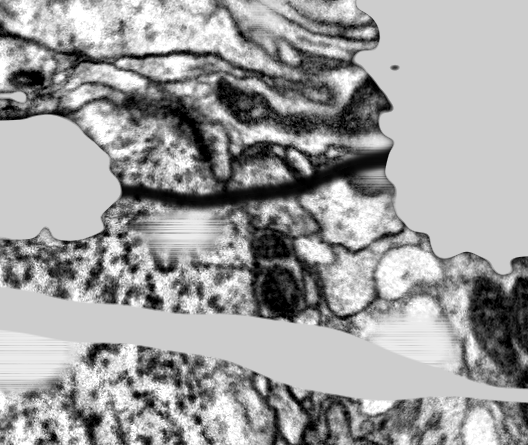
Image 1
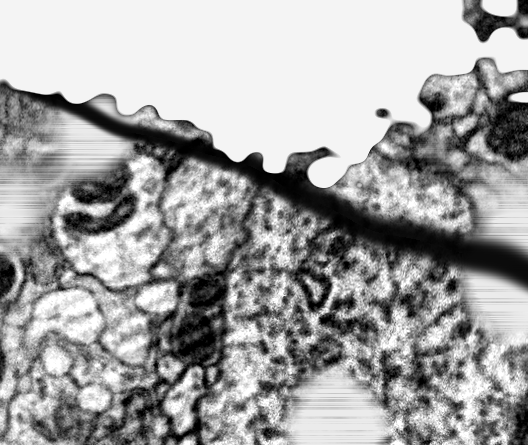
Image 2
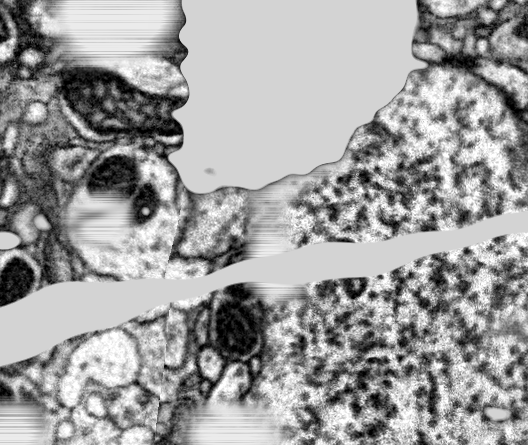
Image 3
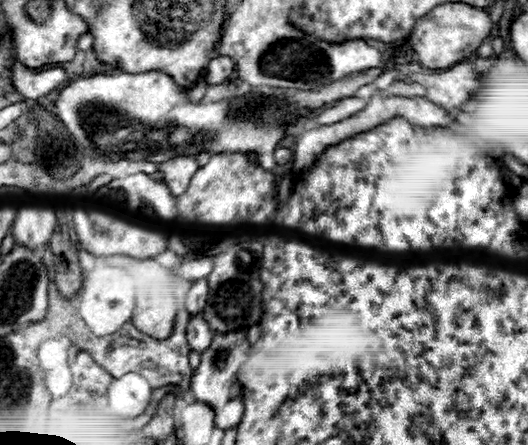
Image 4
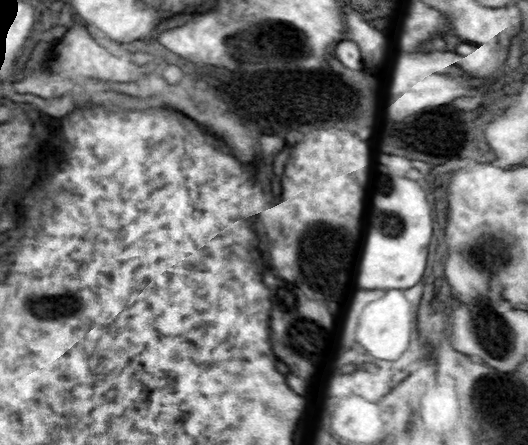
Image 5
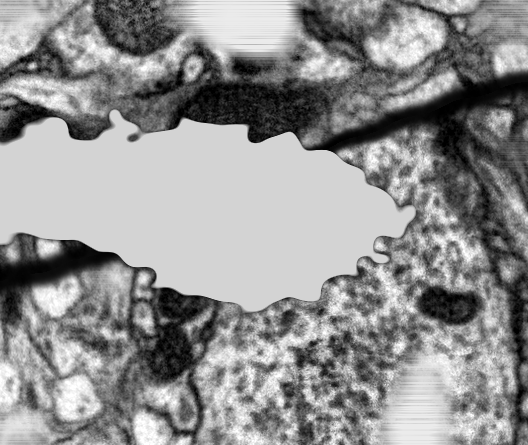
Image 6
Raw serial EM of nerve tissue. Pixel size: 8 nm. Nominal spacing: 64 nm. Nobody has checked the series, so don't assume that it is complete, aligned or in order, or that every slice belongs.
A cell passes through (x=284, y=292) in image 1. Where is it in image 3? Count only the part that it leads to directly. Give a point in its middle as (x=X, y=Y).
(x=235, y=317)

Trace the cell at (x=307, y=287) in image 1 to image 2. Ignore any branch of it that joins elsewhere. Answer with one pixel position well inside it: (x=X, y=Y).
(x=163, y=338)

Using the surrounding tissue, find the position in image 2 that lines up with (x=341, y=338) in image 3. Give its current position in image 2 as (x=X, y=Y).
(x=300, y=347)

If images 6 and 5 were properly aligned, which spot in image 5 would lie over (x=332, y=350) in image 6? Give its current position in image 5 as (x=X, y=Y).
(x=142, y=375)

